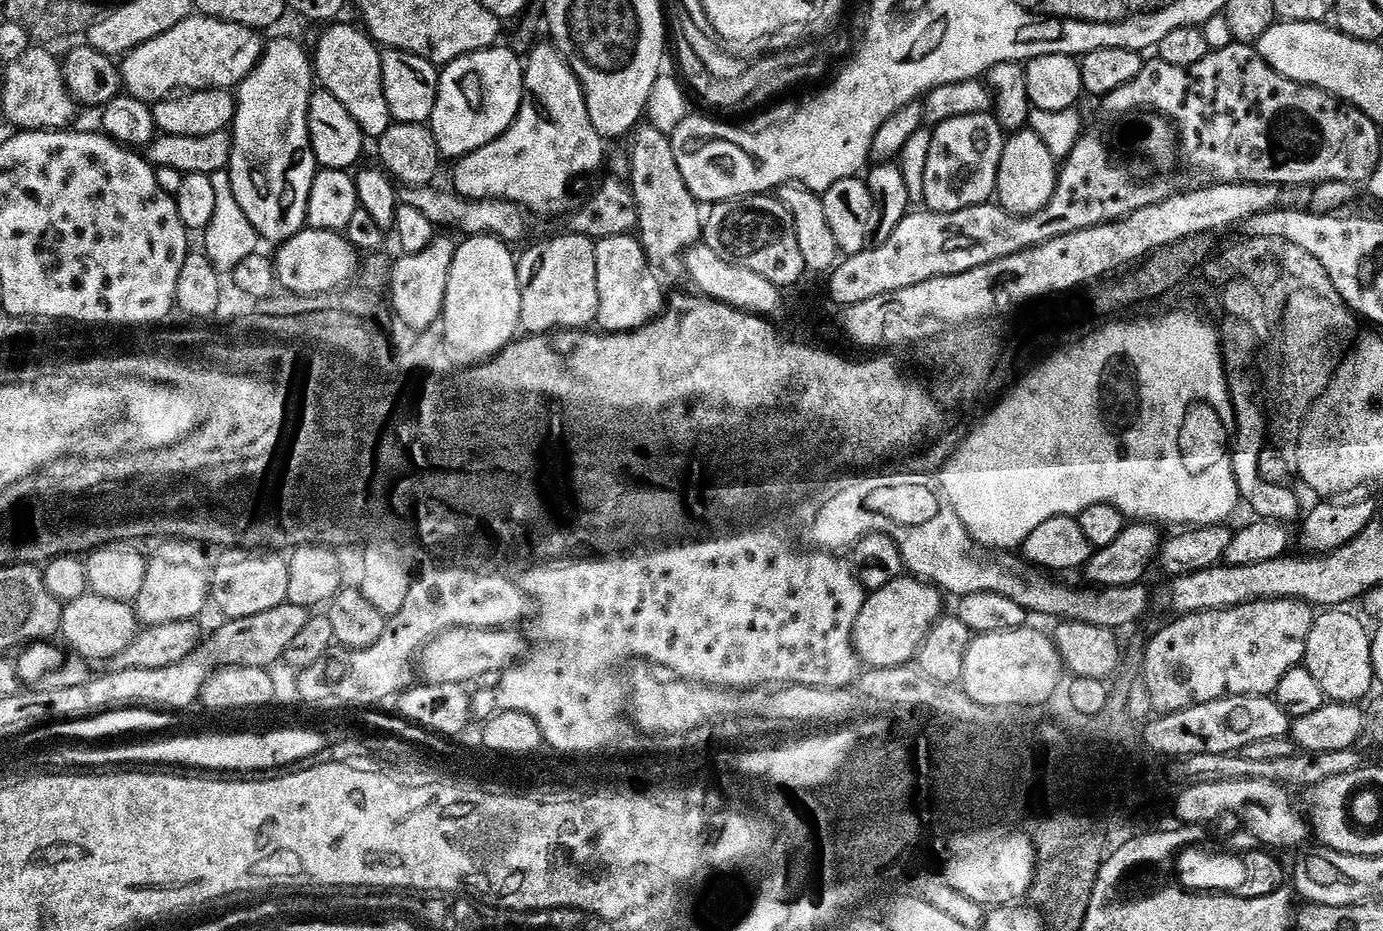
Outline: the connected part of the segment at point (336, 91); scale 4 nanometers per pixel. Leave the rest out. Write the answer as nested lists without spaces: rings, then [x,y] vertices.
[[[340,23],[325,27],[328,29],[321,34],[316,44],[314,76],[323,91],[334,94],[334,98],[346,106],[350,118],[358,122],[365,137],[378,138],[386,134],[386,130],[394,123],[390,106],[386,106],[386,94],[382,90],[381,49],[367,31]]]

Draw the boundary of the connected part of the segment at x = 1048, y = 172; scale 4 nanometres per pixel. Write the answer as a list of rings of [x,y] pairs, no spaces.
[[[1031,130],[1013,131],[1005,139],[1002,162],[998,166],[995,199],[1012,216],[1030,216],[1050,202],[1056,189],[1057,157],[1050,154],[1046,142]]]

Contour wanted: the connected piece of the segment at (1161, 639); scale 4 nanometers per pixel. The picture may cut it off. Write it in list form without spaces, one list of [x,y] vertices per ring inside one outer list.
[[[1252,600],[1242,606],[1233,608],[1223,608],[1217,612],[1195,612],[1189,616],[1177,615],[1173,624],[1168,624],[1156,637],[1147,641],[1147,648],[1142,657],[1144,664],[1143,687],[1148,689],[1150,702],[1157,713],[1167,714],[1177,712],[1183,708],[1189,708],[1202,702],[1214,702],[1223,696],[1272,696],[1276,692],[1276,687],[1290,670],[1301,667],[1306,654],[1306,642],[1310,638],[1310,630],[1314,619],[1313,605],[1305,604],[1303,600]]]

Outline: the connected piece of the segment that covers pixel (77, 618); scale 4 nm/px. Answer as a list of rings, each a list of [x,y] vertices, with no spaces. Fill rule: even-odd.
[[[85,594],[63,605],[60,632],[73,644],[74,652],[86,661],[108,662],[134,642],[138,633],[138,621],[131,603]]]

